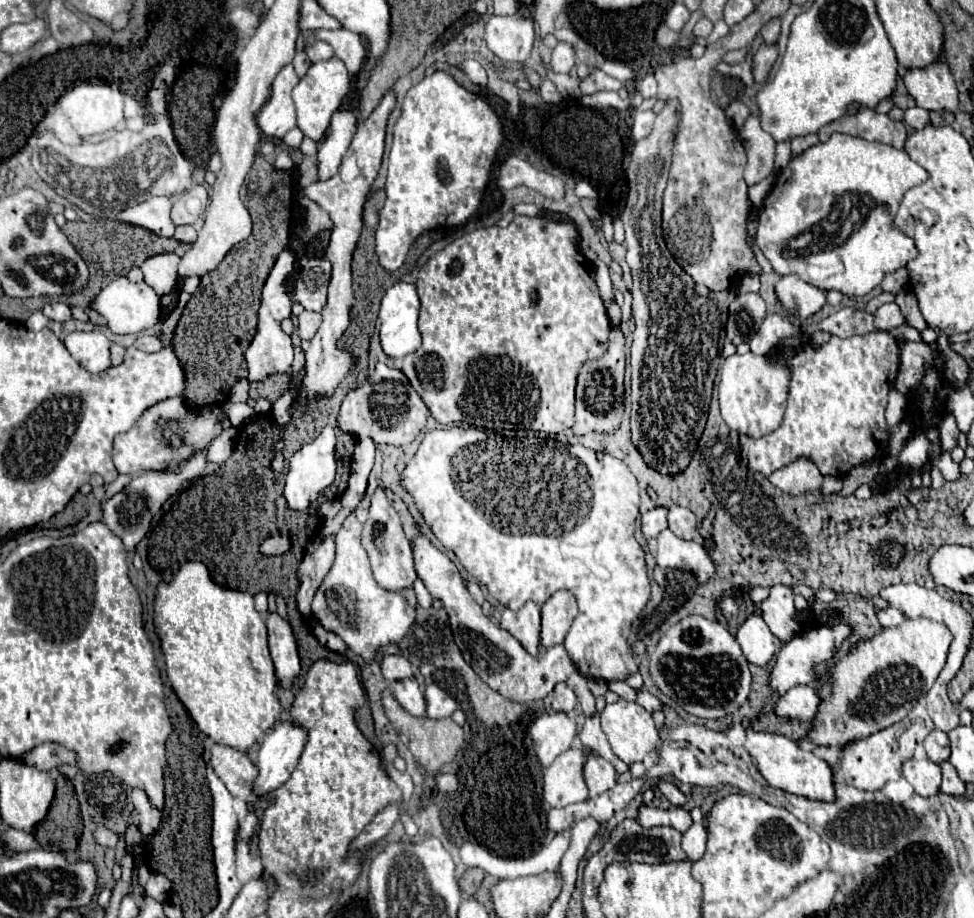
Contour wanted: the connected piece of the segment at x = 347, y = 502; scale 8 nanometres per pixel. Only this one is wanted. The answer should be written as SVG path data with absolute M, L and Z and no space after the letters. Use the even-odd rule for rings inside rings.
M360 438L356 448L354 448L354 456L352 456L352 466L350 466L350 480L348 480L348 488L342 494L340 502L342 502L342 510L332 518L324 522L322 528L322 538L326 534L334 534L338 532L340 524L344 522L344 518L348 514L352 514L352 510L356 508L360 496L366 490L366 482L368 482L368 474L372 470L374 464L374 440L372 438Z

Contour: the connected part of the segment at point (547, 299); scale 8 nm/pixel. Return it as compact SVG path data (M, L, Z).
M516 216L508 228L490 226L490 228L472 230L472 232L456 238L452 244L448 244L444 250L440 250L434 258L430 258L420 268L416 286L420 286L418 328L422 334L422 346L414 354L408 354L400 360L400 370L406 374L406 378L412 384L412 364L414 364L416 378L420 384L412 384L412 386L440 424L468 422L468 424L472 424L476 428L484 428L484 430L496 430L496 432L500 432L500 430L540 430L550 436L560 434L574 424L574 390L576 390L578 372L584 366L584 362L596 360L602 354L606 354L608 334L612 328L606 306L598 294L598 286L594 280L594 268L578 252L578 248L574 244L574 236L576 236L576 228L572 224L550 222L546 218Z

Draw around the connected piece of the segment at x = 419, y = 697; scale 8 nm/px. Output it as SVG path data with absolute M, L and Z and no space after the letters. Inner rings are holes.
M414 678L396 682L392 686L392 690L394 690L394 698L400 702L400 706L406 712L410 712L412 716L418 716L418 718L426 716L426 698Z

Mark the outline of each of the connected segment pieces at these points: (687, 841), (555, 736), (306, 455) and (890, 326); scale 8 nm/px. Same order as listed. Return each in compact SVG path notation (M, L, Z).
M692 824L682 836L682 850L688 854L688 860L700 860L706 852L706 826Z
M542 714L532 726L530 736L534 740L534 750L542 766L550 766L556 756L566 752L576 738L576 722L564 714Z
M326 426L322 434L308 446L300 448L288 464L288 474L286 474L286 486L284 486L284 496L288 500L288 506L292 510L306 510L310 508L312 502L316 502L318 494L328 488L334 482L336 476L336 462L334 462L334 428Z
M890 302L890 304L882 304L876 314L874 314L874 324L878 330L894 330L894 328L900 328L902 324L906 324L900 308L896 302Z

